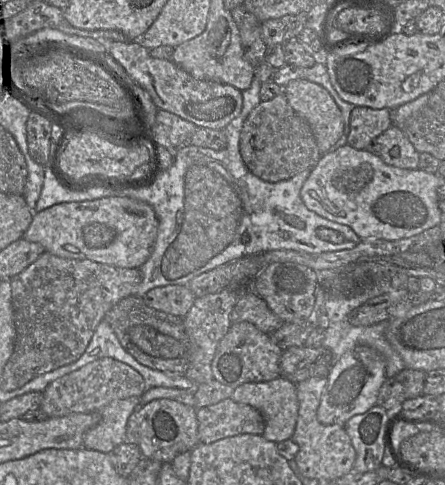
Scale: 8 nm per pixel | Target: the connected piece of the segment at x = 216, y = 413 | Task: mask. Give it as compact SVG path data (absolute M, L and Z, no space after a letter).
M232 398L196 409L199 443L210 444L238 435L262 435L265 420L254 407L235 402Z

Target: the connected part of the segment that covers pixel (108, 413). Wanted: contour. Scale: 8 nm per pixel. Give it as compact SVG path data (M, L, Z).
M140 397L113 401L100 411L99 422L83 438L83 448L109 454L125 443L129 416L138 408Z

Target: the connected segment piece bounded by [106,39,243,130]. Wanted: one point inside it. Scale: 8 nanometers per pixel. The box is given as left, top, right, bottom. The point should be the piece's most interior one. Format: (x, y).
(209, 104)

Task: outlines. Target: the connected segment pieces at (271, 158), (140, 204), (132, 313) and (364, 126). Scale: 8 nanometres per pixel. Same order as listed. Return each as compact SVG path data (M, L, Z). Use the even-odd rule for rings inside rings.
M283 92L261 101L245 119L240 133L240 154L247 168L257 177L277 182L288 179L307 168L313 168L321 157L310 125L290 106Z
M129 197L66 202L34 213L22 238L41 244L56 256L91 260L120 268L140 268L151 256L159 221L148 203Z
M130 295L116 303L104 316L121 346L140 364L153 370L184 375L189 362L190 340L184 328L184 319L155 310L146 305L143 297Z
M355 106L350 114L347 144L355 149L366 149L374 138L391 125L391 111L388 108Z

